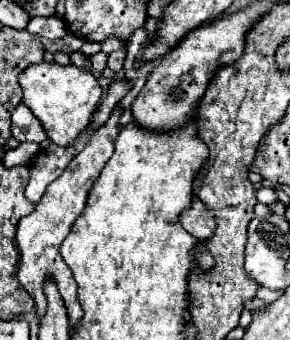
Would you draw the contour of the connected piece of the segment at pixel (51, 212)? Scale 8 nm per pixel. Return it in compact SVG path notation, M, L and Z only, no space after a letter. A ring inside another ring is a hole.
M122 106L114 108L114 114L110 114L108 122L102 124L90 136L90 140L86 142L84 150L66 166L62 176L50 184L50 188L44 192L42 200L36 204L34 212L30 216L24 216L18 222L18 234L16 234L16 244L18 244L18 250L20 250L18 282L34 298L38 318L42 318L42 314L46 312L46 296L42 292L42 284L44 284L44 280L48 276L58 284L58 290L60 290L60 294L64 298L64 304L68 308L70 324L76 324L82 318L82 308L80 308L80 304L76 300L76 282L72 278L70 268L66 266L66 262L60 256L60 244L70 234L70 228L72 228L74 220L84 212L90 188L94 186L94 182L98 180L102 168L106 166L106 162L114 154L114 140L116 140L120 128L122 128L122 124L120 124L122 112L124 112Z

